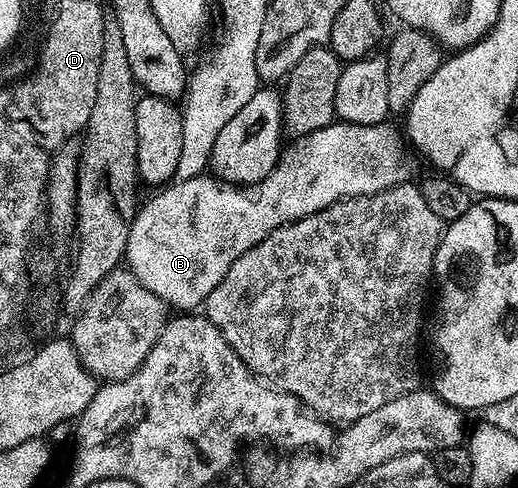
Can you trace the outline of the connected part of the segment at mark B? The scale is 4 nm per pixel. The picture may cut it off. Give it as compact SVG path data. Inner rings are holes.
M334 122L325 128L316 128L311 134L300 136L292 141L293 145L286 147L282 151L281 157L277 159L276 166L263 177L258 184L246 184L238 186L236 184L226 184L220 179L214 178L209 174L191 177L189 180L172 183L169 187L162 189L158 196L153 197L147 204L142 203L136 211L133 224L130 226L129 237L127 238L124 263L128 271L133 273L147 290L151 290L160 300L165 301L166 305L177 307L177 310L193 310L196 306L204 305L205 300L215 290L215 286L227 274L229 267L239 259L248 248L254 248L263 238L267 238L277 228L284 224L294 224L296 220L301 220L304 216L315 214L319 210L329 208L336 200L351 196L374 196L375 193L382 191L394 183L393 175L401 172L405 168L405 148L401 145L401 136L391 126L392 123L383 124L346 124L344 122Z

